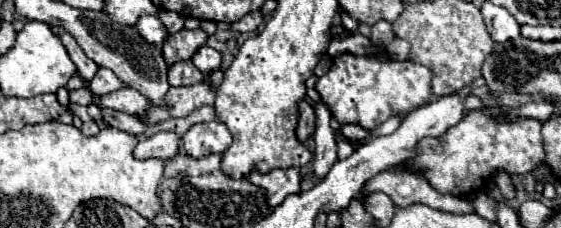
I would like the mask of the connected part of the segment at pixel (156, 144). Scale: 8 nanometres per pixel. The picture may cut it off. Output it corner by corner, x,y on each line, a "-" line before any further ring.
159,131
153,137
141,139
133,153
135,159
171,159
179,153
179,137
175,133

